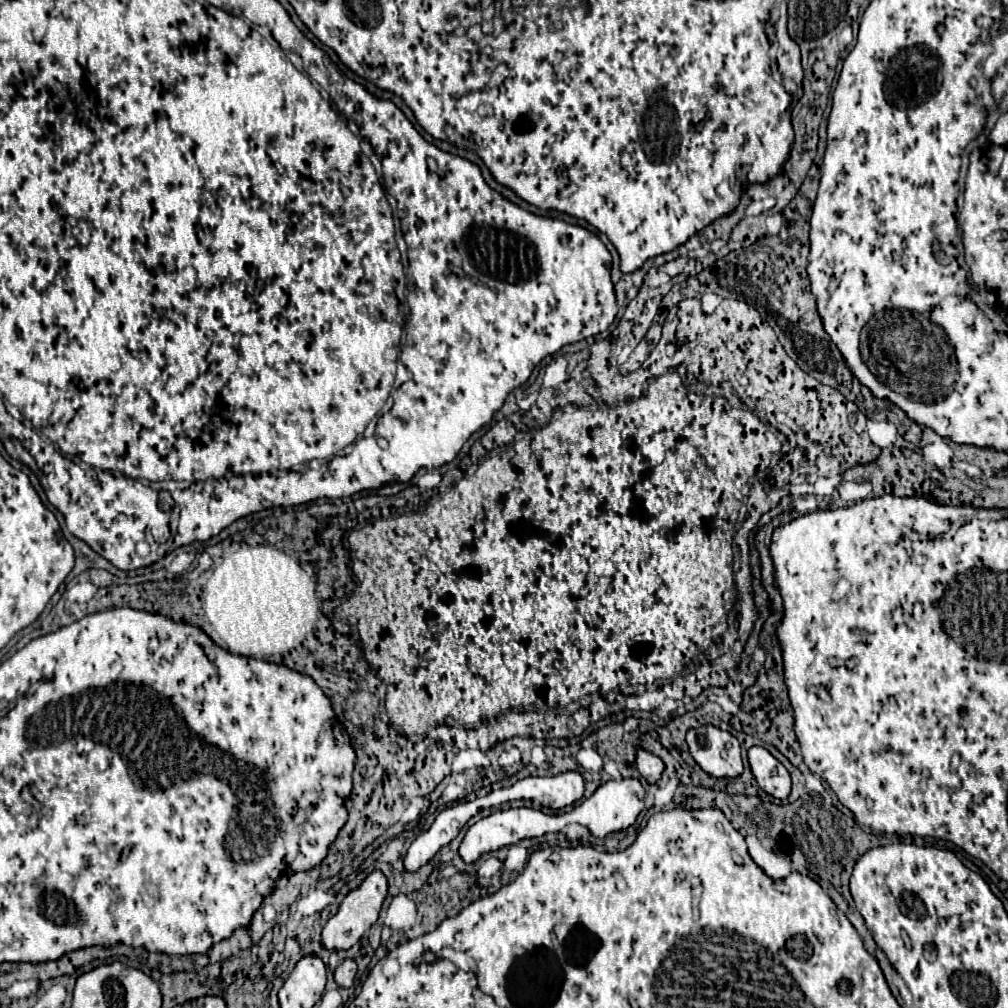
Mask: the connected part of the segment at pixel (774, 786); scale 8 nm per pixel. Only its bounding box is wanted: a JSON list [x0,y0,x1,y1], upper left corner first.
[748,747,792,799]

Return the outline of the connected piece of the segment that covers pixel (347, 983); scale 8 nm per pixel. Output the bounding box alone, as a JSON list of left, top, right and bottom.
[334,959,356,989]

